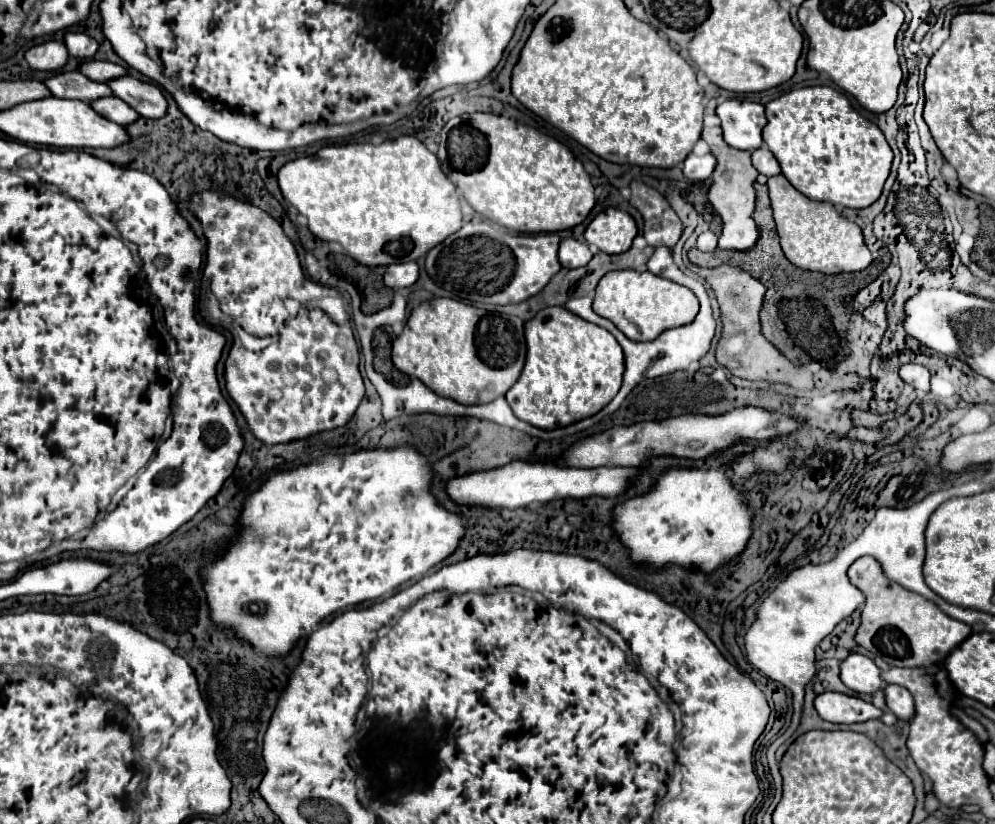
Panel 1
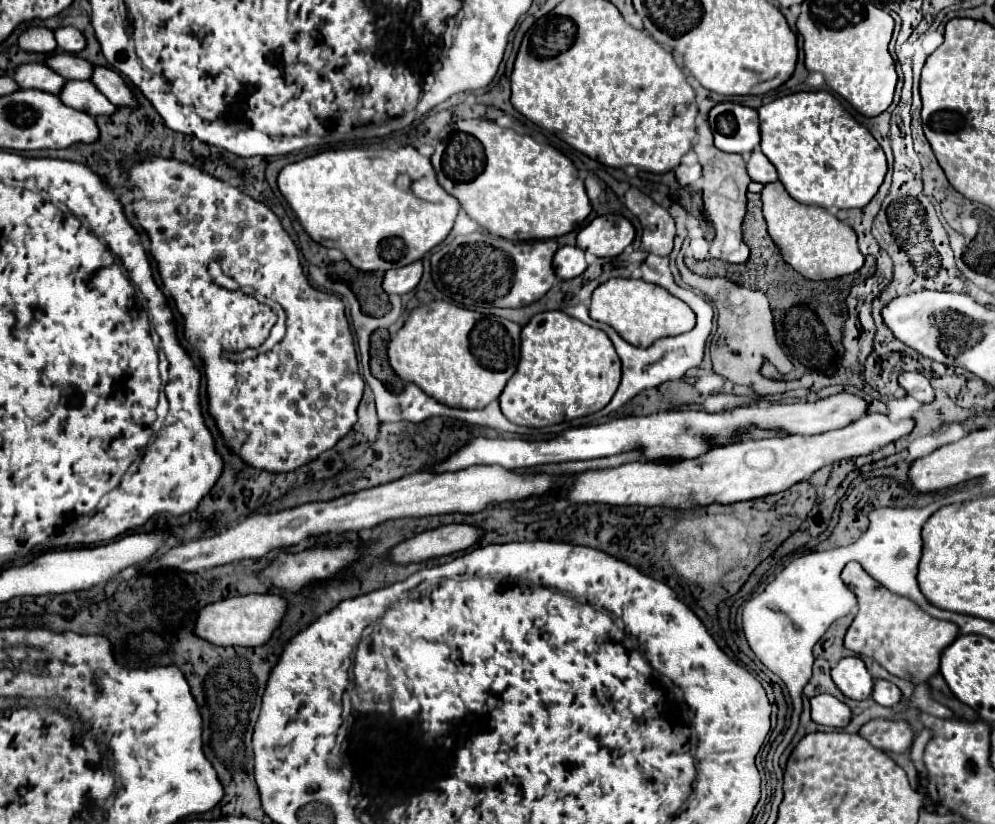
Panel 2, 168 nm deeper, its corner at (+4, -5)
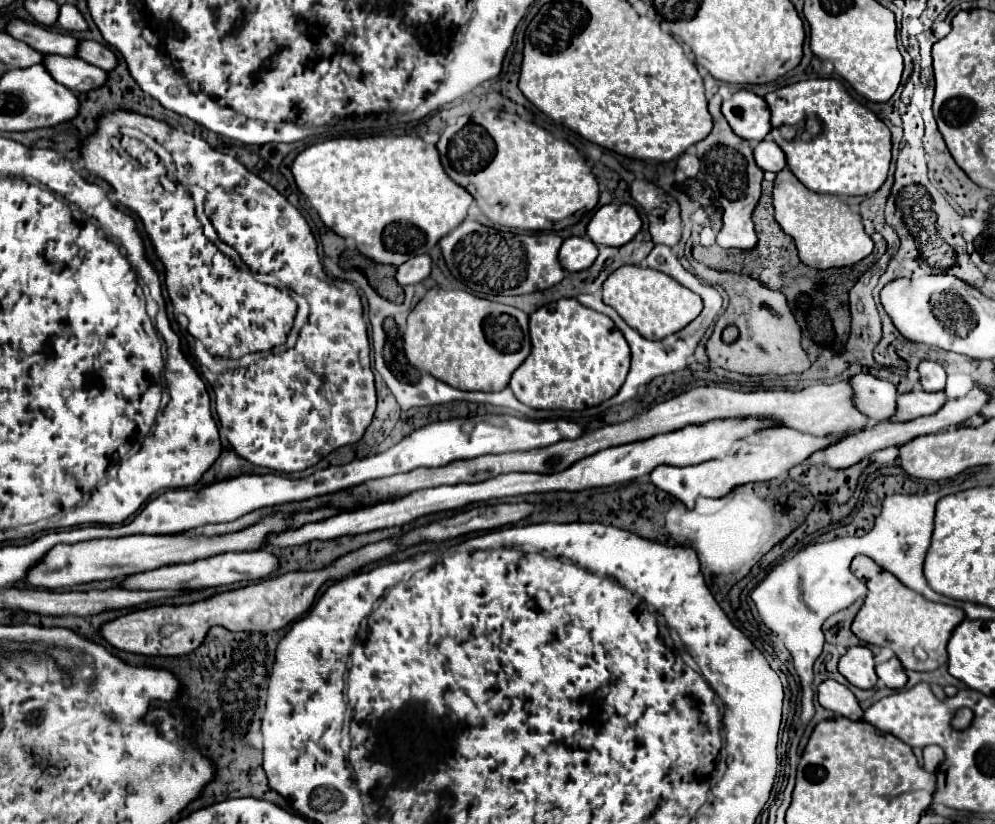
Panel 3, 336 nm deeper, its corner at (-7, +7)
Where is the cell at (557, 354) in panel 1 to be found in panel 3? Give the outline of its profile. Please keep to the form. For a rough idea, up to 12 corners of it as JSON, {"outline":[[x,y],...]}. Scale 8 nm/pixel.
{"outline":[[563,298],[529,316],[519,402],[585,410],[631,356],[611,318]]}

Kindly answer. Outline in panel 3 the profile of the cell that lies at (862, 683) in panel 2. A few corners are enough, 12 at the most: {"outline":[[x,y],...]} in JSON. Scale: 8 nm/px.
{"outline":[[849,648],[839,672],[857,688],[877,684],[869,648]]}

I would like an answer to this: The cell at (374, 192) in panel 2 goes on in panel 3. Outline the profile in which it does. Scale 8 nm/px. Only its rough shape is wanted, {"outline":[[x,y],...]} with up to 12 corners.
{"outline":[[417,136],[333,138],[291,164],[325,226],[401,266],[473,196]]}

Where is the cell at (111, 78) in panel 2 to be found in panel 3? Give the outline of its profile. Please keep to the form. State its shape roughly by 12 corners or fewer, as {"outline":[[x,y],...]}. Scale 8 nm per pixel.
{"outline":[[79,40],[77,58],[105,72],[115,54],[95,40]]}

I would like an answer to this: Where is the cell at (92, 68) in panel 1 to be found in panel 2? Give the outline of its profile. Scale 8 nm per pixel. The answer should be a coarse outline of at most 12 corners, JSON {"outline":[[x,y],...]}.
{"outline":[[74,54],[46,60],[66,80],[90,80],[94,64]]}

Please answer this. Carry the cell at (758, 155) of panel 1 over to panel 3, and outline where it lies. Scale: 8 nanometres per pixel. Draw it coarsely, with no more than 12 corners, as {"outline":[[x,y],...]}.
{"outline":[[773,140],[755,144],[755,162],[763,170],[785,168],[785,154]]}

